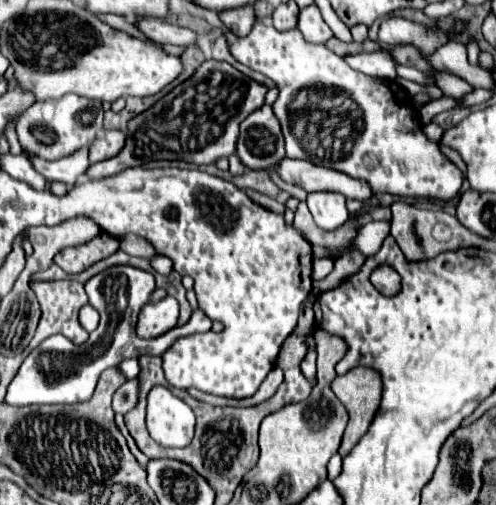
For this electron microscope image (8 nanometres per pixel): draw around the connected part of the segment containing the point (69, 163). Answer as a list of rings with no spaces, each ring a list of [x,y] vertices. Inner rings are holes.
[[[82,148],[78,152],[74,152],[72,156],[66,156],[62,160],[54,160],[54,162],[48,162],[48,160],[42,160],[40,156],[34,156],[34,154],[28,154],[28,160],[32,162],[34,170],[38,174],[42,174],[46,180],[56,180],[56,182],[64,182],[66,186],[74,186],[76,180],[80,176],[86,174],[90,162],[88,162],[88,148]]]

